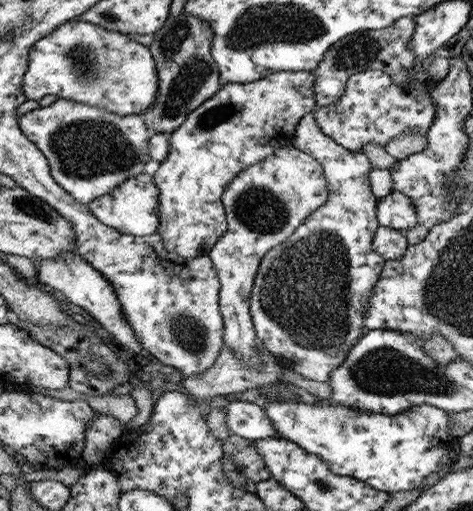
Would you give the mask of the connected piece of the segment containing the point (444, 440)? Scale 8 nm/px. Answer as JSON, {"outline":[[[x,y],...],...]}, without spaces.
{"outline":[[[264,401],[272,425],[278,431],[277,436],[287,438],[303,446],[309,454],[316,454],[327,461],[332,473],[355,477],[376,490],[388,492],[418,489],[428,475],[436,473],[441,465],[447,463],[449,455],[455,451],[457,439],[451,435],[449,413],[431,405],[419,405],[408,408],[407,412],[392,415],[360,413],[356,408],[334,405],[330,402],[306,404],[302,401]]]}

